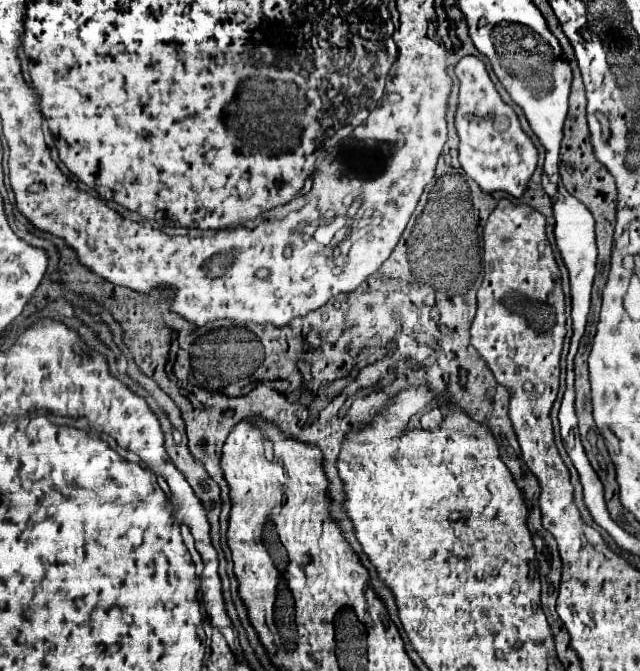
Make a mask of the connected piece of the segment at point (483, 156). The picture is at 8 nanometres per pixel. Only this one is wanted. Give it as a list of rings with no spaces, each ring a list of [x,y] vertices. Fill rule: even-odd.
[[[466,56],[456,64],[454,72],[460,82],[458,108],[454,116],[456,132],[460,138],[460,166],[472,180],[476,180],[476,184],[484,192],[504,190],[514,198],[520,198],[537,166],[537,149],[534,148],[530,136],[522,130],[516,112],[508,104],[504,104],[504,100],[496,92],[482,60]]]

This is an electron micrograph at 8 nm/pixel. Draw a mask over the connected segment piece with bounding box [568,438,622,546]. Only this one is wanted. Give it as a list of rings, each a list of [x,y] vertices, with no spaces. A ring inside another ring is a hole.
[[[576,438],[576,446],[572,450],[568,450],[568,456],[570,460],[574,462],[578,474],[580,474],[580,482],[584,486],[584,504],[586,508],[590,510],[594,522],[604,528],[610,536],[614,536],[616,544],[620,546],[622,542],[622,528],[610,518],[608,510],[606,510],[606,502],[604,502],[604,486],[596,474],[596,470],[592,468],[586,452],[584,452],[584,446],[580,442],[580,438]]]

